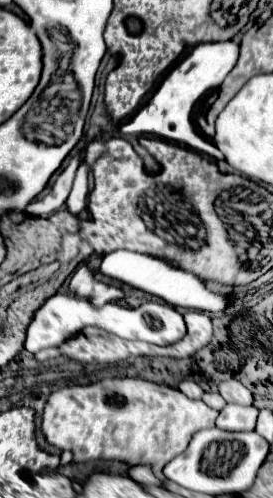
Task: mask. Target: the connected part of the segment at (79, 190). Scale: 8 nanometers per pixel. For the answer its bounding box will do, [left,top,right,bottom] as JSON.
[65,161,89,215]

